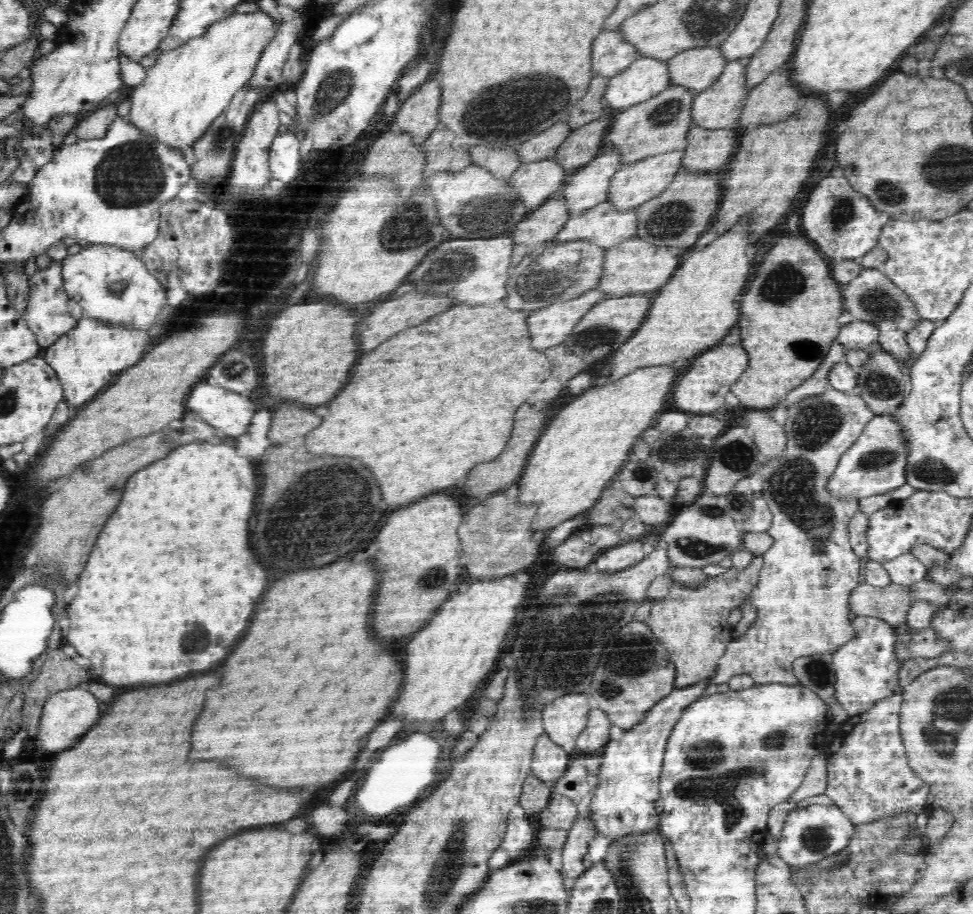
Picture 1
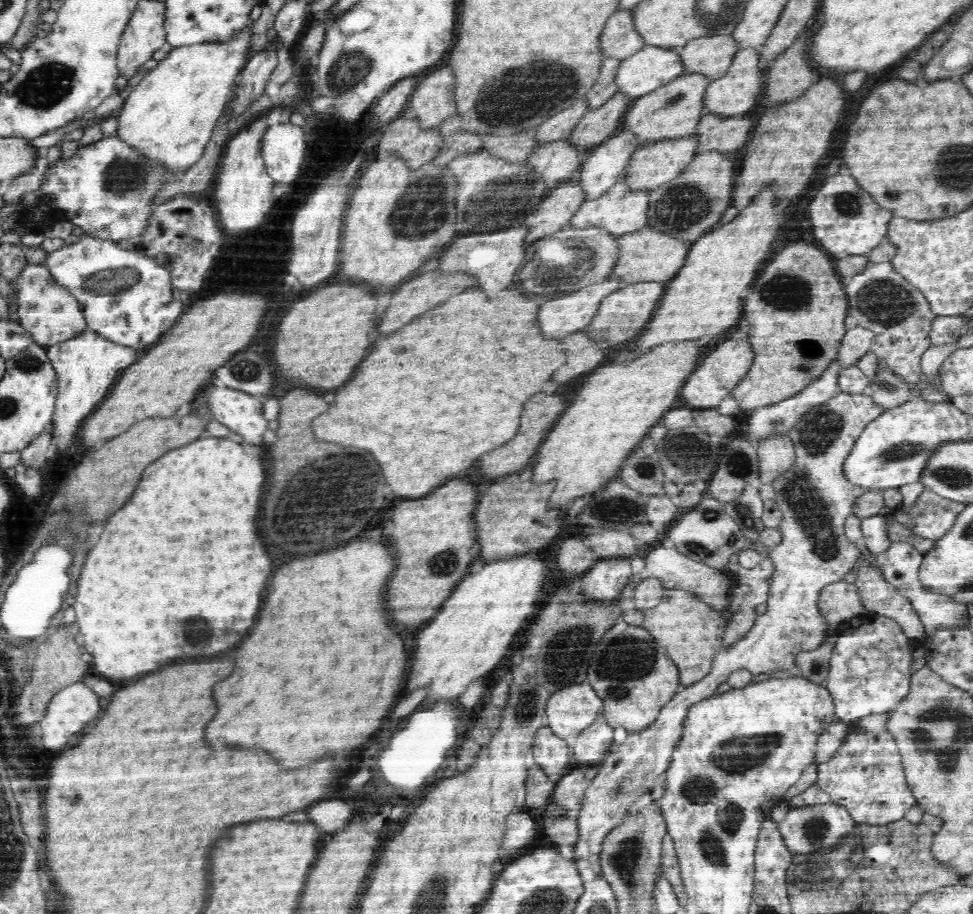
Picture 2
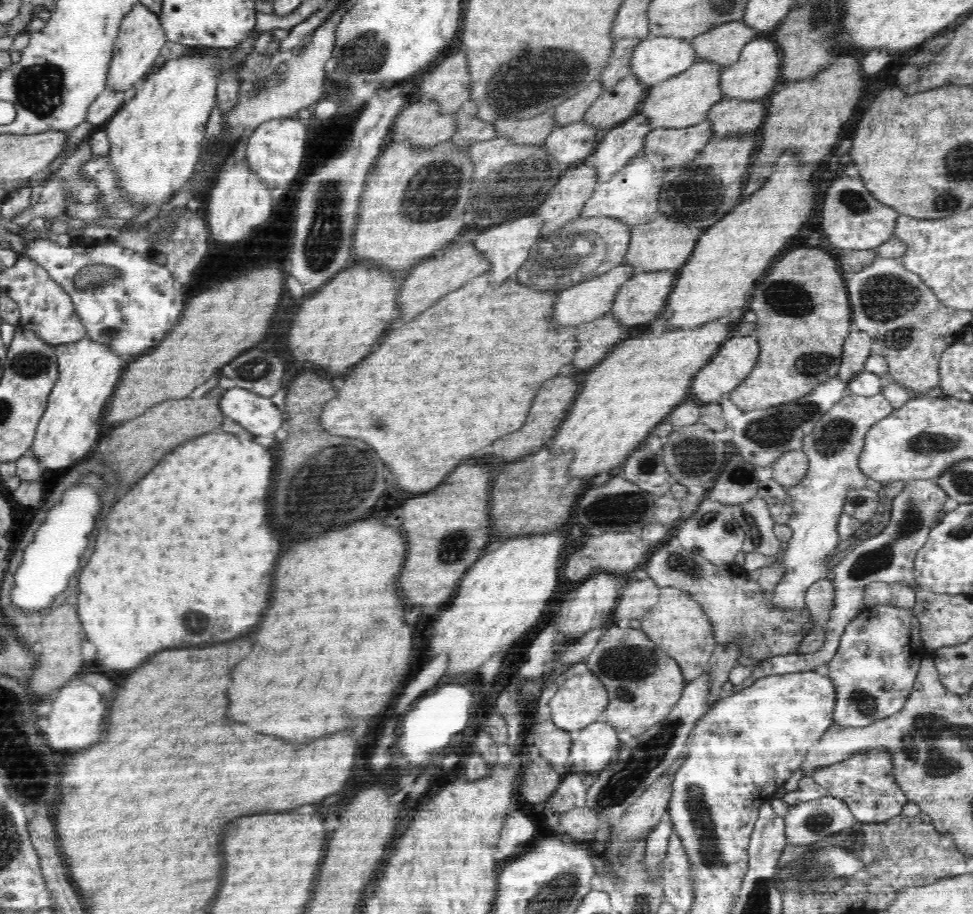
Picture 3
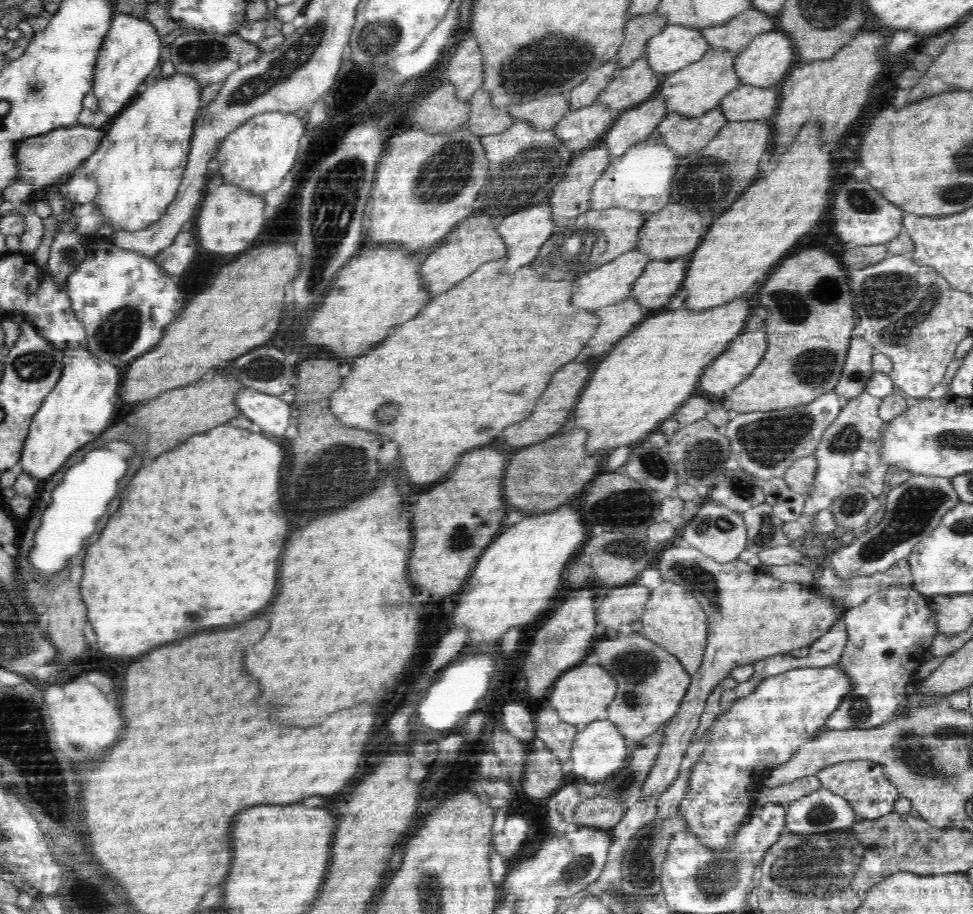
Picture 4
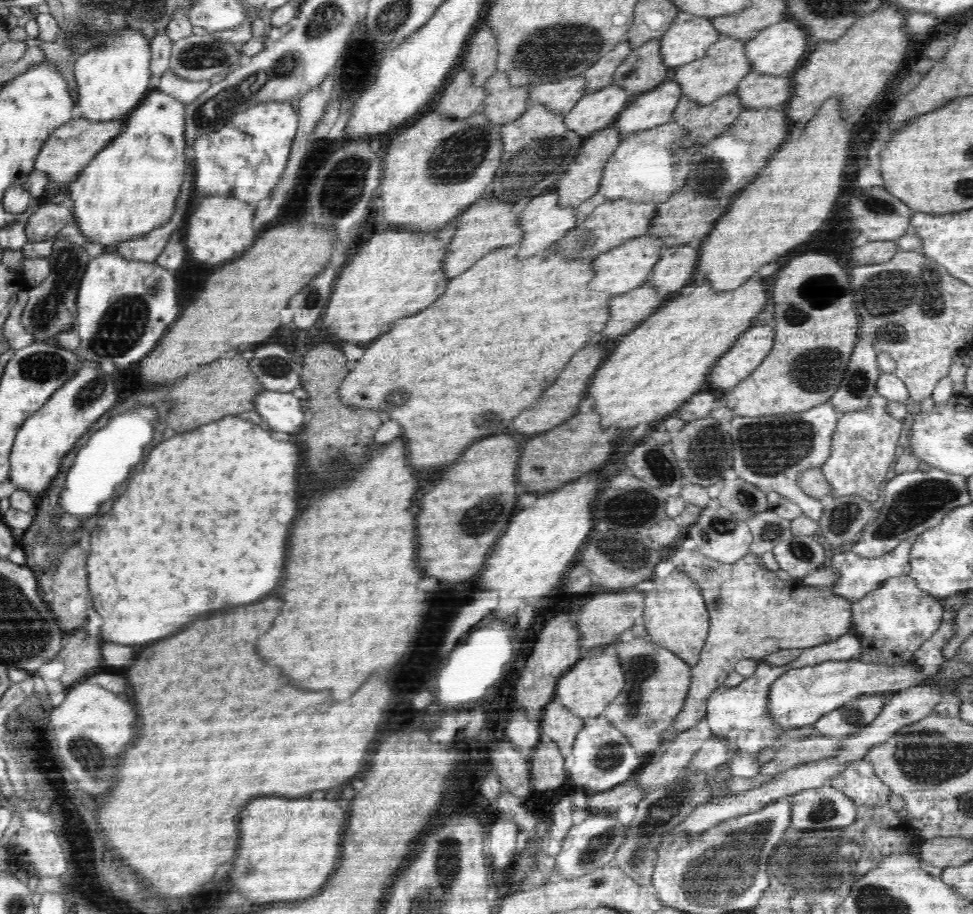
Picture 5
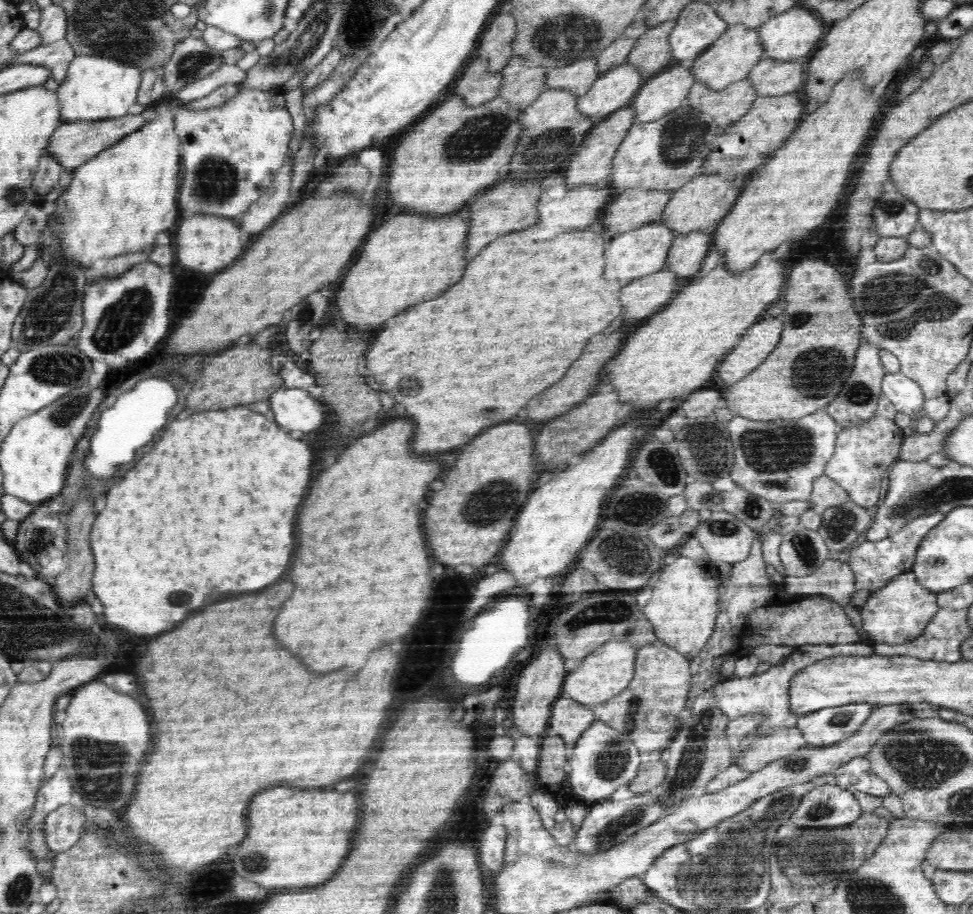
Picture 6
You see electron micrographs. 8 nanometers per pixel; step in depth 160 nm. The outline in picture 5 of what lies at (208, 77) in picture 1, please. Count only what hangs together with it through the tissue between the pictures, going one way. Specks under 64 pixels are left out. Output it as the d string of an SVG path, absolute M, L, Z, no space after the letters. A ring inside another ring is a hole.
M151 90L148 92L147 96L141 100L138 108L128 116L122 132L118 133L116 138L110 142L108 146L103 147L103 149L90 161L90 164L82 170L74 181L67 184L68 198L67 201L73 205L75 222L78 224L81 232L85 235L88 241L102 244L103 246L108 246L111 244L116 244L117 242L122 242L123 240L128 240L131 238L141 237L148 234L151 230L156 227L164 226L170 218L170 214L174 214L174 209L176 208L176 198L178 198L178 192L180 192L180 186L182 186L183 180L185 178L184 172L186 172L186 154L184 154L185 143L185 105L182 101L166 94L164 91Z

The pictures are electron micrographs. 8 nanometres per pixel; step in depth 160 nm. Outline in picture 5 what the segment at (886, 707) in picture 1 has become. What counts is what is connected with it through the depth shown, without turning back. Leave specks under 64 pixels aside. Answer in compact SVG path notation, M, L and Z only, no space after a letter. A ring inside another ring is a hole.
M865 758L849 762L828 784L846 794L856 806L884 806L889 802L891 788L875 773L872 763Z

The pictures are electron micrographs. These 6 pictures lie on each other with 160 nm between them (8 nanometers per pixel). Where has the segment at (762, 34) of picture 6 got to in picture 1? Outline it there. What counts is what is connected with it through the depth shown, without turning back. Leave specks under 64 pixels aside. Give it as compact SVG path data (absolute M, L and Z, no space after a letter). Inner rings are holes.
M746 57L730 61L710 88L695 94L691 110L693 126L705 128L706 130L718 130L718 128L735 126L750 92L746 89L745 80L746 69L750 59L751 57Z

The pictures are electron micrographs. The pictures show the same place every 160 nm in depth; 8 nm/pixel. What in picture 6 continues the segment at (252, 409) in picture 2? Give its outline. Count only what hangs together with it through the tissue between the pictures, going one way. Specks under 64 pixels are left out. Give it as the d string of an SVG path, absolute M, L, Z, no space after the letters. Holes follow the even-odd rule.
M282 386L268 399L276 424L286 430L312 432L319 430L325 422L323 412L318 409L322 402L310 397L306 389Z

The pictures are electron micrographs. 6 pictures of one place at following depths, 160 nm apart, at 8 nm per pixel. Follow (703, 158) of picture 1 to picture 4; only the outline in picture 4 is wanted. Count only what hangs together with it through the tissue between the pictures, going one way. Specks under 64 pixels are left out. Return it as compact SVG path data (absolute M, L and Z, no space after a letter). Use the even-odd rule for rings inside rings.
M742 84L729 92L720 102L719 108L727 122L770 120L777 112L778 86L758 88Z

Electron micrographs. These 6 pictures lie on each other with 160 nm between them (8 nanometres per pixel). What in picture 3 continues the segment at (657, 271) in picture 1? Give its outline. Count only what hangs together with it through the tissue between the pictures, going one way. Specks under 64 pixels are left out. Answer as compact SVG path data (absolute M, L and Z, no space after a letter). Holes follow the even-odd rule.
M663 214L656 216L660 216L660 218L654 220L654 222L651 220L646 224L638 224L631 228L632 237L630 237L629 247L623 262L628 266L633 266L637 272L654 272L654 270L678 271L686 264L688 257L695 249L694 244L698 242L698 238L700 238L702 232L694 230L694 228L688 228L685 224L680 224L675 220L668 220L668 218L664 218Z

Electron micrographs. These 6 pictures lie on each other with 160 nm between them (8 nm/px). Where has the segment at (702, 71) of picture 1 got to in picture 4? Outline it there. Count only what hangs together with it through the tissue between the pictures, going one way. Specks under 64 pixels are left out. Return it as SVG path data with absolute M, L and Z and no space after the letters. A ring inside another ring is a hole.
M754 8L746 9L724 24L701 29L701 35L710 48L723 48L737 55L752 42L752 39L774 28L774 15L764 14Z

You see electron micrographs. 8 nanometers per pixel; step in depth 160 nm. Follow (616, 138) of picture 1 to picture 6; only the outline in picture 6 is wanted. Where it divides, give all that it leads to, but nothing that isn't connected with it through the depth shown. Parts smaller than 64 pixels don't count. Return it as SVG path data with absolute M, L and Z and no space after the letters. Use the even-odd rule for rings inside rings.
M743 24L729 25L721 37L694 59L690 73L698 84L705 84L710 90L724 90L729 84L747 78L752 67L762 58L758 28L746 28Z

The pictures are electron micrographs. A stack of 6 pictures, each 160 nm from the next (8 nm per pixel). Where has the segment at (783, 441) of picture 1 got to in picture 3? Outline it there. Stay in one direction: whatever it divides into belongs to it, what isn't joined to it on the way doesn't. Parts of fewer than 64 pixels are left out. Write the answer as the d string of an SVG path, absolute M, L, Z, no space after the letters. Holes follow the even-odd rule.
M790 450L782 454L771 466L773 480L784 488L796 486L805 478L809 460L802 450Z

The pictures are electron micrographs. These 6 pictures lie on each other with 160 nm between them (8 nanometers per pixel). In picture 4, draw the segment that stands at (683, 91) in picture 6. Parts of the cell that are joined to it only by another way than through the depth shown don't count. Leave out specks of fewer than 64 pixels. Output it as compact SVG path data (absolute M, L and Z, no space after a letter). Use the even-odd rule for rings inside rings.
M655 95L621 113L601 142L613 159L620 158L630 146L648 140L667 113L663 98Z

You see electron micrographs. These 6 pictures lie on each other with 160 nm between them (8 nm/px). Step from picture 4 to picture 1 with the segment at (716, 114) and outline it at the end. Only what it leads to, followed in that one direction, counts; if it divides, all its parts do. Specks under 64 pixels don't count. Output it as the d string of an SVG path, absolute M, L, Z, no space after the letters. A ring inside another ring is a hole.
M674 150L656 156L646 156L642 160L636 160L632 164L621 166L616 174L611 178L607 192L607 200L613 204L618 212L636 209L638 206L656 198L663 190L666 190L673 181L676 173L681 170L684 150Z

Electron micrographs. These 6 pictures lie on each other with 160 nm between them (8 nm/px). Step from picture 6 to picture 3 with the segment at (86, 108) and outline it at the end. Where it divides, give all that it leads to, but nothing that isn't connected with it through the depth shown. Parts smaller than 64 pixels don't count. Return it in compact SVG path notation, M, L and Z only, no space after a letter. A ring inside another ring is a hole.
M144 4L135 5L120 22L120 30L112 50L112 60L108 66L107 88L122 95L123 92L134 88L136 82L145 80L154 63L161 61L161 50L167 41L159 16Z

